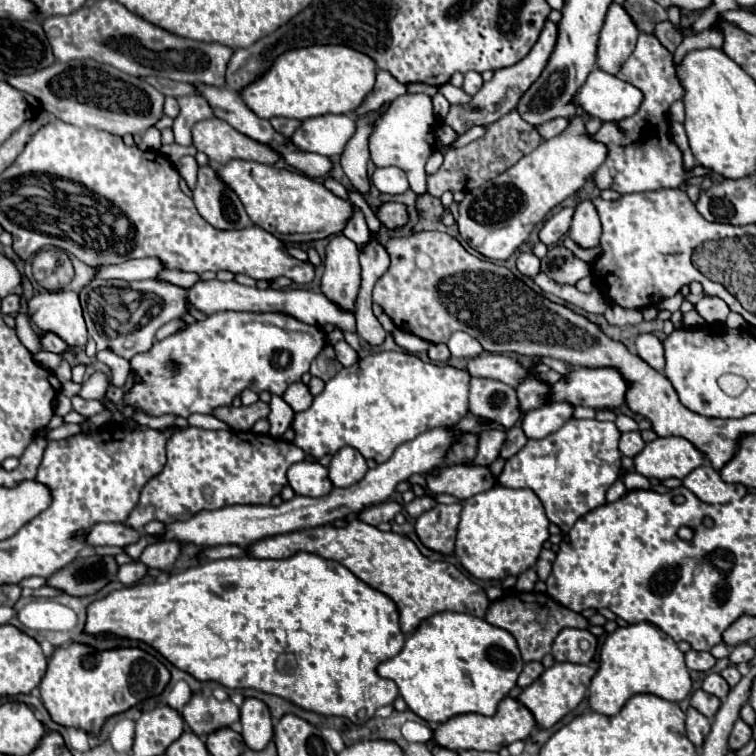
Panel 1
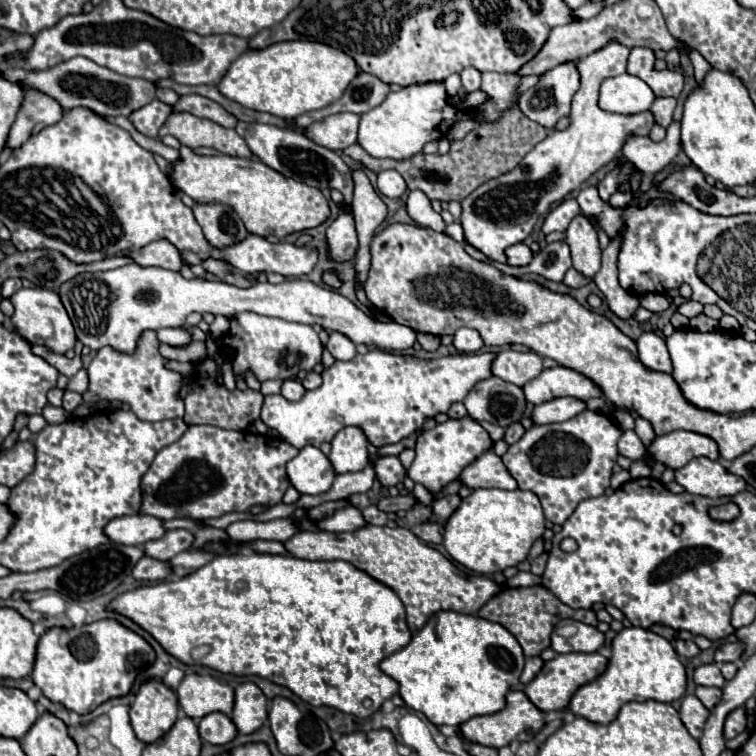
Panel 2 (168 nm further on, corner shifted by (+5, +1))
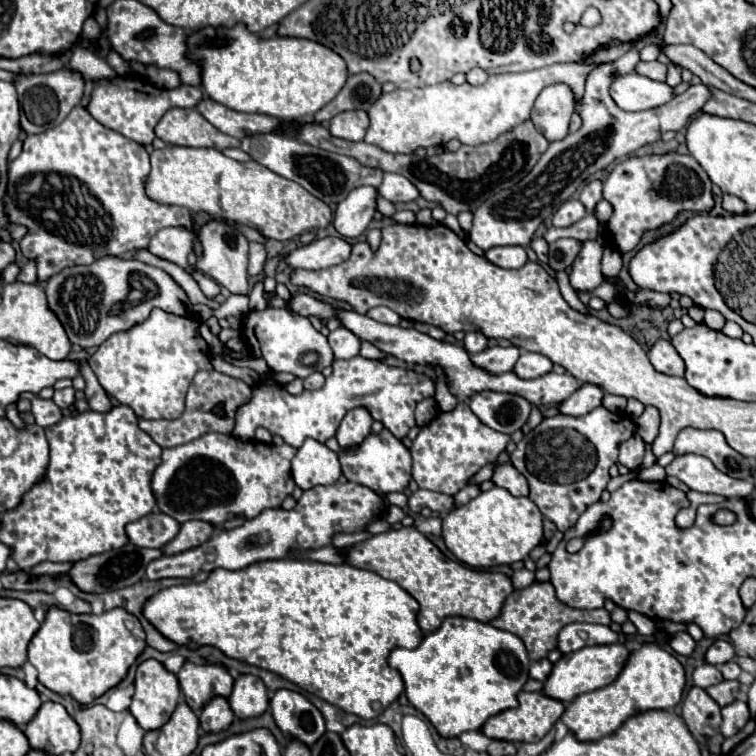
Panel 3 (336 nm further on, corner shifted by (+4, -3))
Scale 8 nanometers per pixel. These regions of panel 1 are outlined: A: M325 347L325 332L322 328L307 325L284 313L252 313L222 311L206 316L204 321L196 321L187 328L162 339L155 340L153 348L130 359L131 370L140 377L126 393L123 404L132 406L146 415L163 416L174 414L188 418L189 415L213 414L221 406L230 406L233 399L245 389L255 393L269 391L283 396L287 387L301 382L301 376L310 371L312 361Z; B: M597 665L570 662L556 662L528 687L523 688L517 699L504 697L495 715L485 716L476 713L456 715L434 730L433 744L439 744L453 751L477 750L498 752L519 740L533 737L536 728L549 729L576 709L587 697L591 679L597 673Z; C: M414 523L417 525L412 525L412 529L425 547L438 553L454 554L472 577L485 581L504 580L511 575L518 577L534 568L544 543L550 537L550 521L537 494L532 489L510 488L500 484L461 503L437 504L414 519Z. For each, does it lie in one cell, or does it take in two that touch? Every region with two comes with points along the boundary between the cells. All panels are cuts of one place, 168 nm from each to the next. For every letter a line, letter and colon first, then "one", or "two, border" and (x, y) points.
A: one
B: two, border (518, 698), (532, 714), (537, 726)
C: two, border (461, 503), (454, 541), (454, 553)

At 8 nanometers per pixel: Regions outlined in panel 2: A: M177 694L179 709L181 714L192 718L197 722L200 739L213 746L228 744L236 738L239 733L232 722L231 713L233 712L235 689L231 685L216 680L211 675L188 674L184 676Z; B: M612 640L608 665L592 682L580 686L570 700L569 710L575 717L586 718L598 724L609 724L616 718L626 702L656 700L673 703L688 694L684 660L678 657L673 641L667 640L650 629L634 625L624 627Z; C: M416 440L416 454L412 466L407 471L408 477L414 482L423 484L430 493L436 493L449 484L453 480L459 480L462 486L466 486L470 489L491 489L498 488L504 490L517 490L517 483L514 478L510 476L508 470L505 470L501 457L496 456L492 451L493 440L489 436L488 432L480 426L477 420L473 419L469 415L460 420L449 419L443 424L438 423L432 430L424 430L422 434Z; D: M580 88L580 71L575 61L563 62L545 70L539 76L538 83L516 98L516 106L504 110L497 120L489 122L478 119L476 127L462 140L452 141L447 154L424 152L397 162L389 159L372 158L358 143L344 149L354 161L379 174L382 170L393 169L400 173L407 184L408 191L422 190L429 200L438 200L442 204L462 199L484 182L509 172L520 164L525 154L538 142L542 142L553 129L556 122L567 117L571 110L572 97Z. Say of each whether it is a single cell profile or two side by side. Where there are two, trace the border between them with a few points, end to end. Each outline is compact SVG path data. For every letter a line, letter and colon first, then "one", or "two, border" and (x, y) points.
A: two, border (230, 717), (220, 711), (213, 711), (204, 715), (197, 722)
B: one
C: two, border (491, 450), (484, 451), (468, 463), (459, 472), (457, 478)
D: two, border (516, 105), (525, 115), (548, 131)

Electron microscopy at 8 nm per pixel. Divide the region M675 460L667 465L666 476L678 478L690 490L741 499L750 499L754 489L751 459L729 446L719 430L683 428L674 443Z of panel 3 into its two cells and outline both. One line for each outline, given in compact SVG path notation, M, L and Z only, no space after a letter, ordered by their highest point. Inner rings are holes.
M683 428L675 439L672 452L675 455L691 453L705 456L715 468L728 476L752 481L751 459L731 448L719 430Z
M699 454L675 455L675 460L667 465L666 476L678 478L690 490L704 494L714 494L741 499L750 499L754 489L752 481L739 480L715 468L713 462Z

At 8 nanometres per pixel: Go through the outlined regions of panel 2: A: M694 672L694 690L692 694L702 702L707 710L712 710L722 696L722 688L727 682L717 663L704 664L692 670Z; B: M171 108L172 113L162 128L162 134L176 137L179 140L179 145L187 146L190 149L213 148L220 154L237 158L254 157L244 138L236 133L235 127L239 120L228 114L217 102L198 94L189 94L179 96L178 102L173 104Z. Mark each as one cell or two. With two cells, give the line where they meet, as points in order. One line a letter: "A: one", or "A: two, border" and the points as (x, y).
A: two, border (694, 686), (705, 685), (721, 688)
B: two, border (172, 113), (183, 111), (198, 117), (211, 119), (225, 127), (234, 128)

